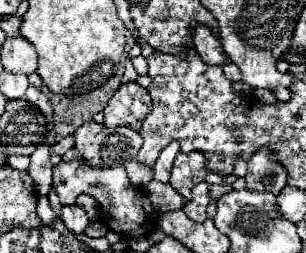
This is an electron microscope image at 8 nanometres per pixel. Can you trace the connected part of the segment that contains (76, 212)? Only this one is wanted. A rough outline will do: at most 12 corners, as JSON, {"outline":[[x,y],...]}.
{"outline":[[77,204],[63,206],[61,220],[71,232],[83,234],[91,224]]}

